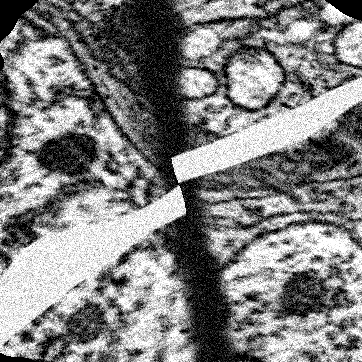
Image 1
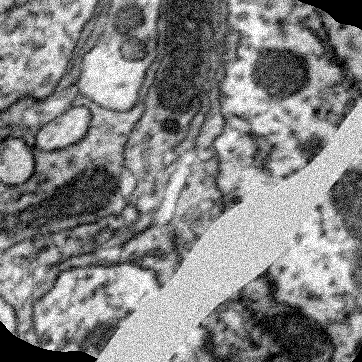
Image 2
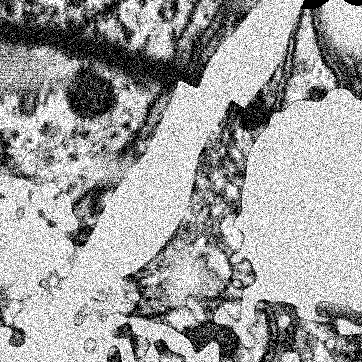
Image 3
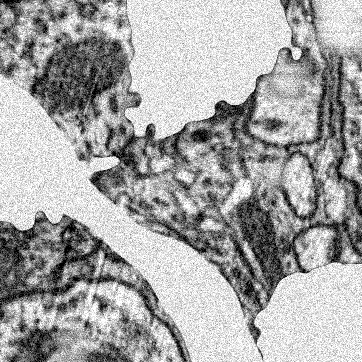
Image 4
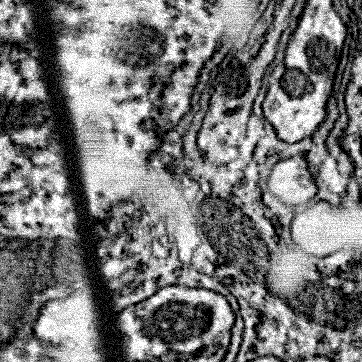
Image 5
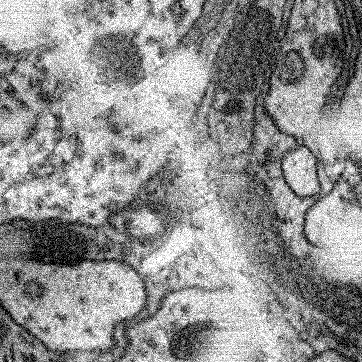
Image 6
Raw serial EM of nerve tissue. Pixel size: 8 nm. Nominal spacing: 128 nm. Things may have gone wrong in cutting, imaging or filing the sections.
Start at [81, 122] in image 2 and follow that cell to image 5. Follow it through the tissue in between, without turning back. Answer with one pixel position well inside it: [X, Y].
[291, 179]

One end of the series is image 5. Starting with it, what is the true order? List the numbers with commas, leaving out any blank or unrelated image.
5, 3, 6, 1, 2, 4

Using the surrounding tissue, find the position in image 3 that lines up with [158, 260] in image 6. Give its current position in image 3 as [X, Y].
[163, 267]

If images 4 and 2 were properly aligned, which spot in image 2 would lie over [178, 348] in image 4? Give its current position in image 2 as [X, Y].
[69, 283]

